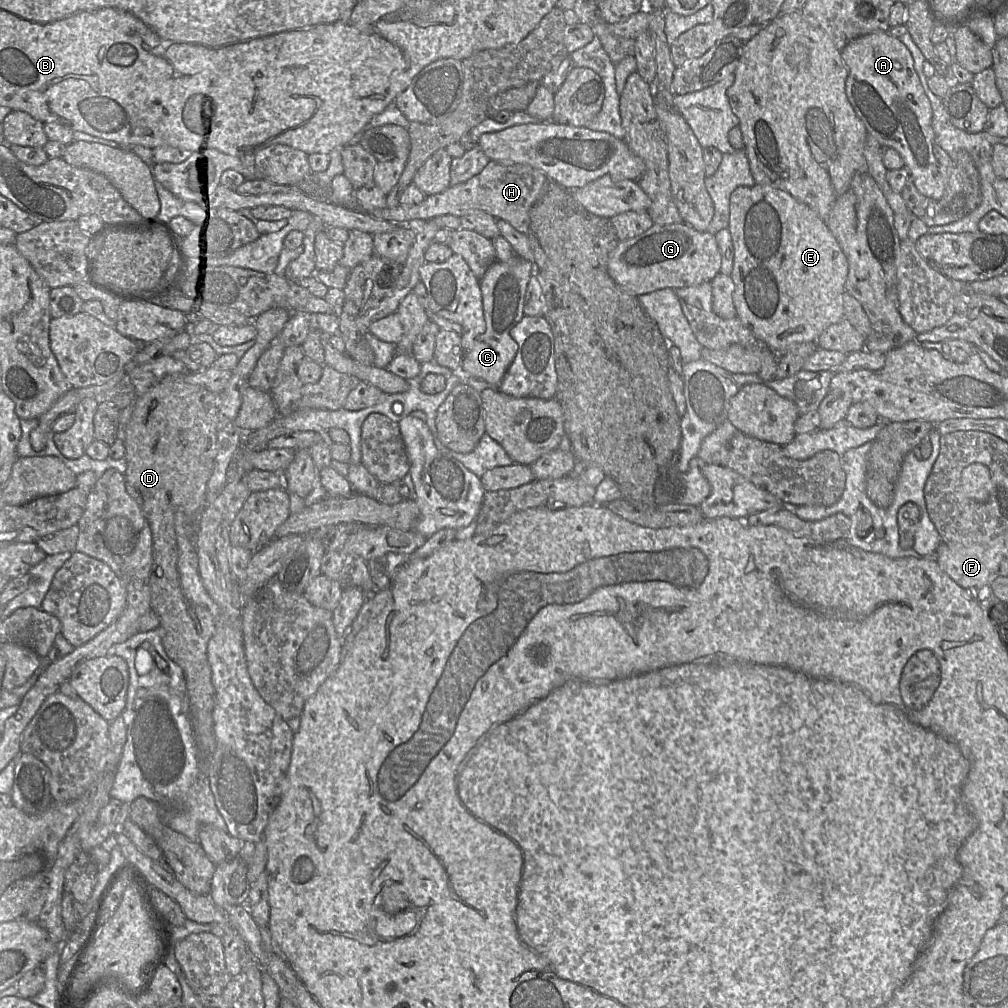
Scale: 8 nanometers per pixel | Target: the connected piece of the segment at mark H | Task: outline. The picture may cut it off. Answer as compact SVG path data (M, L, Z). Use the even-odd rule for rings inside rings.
M490 160L485 168L468 181L449 186L445 191L426 196L417 205L402 205L394 208L383 208L371 211L373 217L395 221L399 225L415 225L437 216L452 214L463 216L469 213L484 211L496 219L507 221L519 232L529 234L530 216L532 206L541 198L550 179L541 170L528 164L504 164Z

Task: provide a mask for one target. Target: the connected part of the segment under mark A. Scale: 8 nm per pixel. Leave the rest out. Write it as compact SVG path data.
M873 31L855 38L840 51L848 68L846 95L856 115L863 122L867 134L873 136L883 148L893 148L902 157L917 190L926 197L939 200L945 193L952 171L950 155L935 143L932 128L932 107L919 76L914 60L906 45L888 31Z

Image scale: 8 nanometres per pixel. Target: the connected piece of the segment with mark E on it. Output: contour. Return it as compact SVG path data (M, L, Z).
M769 185L739 186L730 196L728 229L734 249L733 302L742 324L760 344L782 354L796 344L817 341L826 328L845 318L843 295L848 260L826 222L809 206Z

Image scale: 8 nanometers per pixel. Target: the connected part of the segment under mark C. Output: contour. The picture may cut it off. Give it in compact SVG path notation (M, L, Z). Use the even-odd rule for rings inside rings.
M516 257L516 259L511 259L508 262L497 260L488 268L480 280L486 330L482 334L476 334L462 329L461 333L462 365L460 372L468 378L483 380L493 388L498 388L503 380L518 351L518 344L512 338L510 332L524 317L525 293L533 273L535 273L535 266L532 262Z

